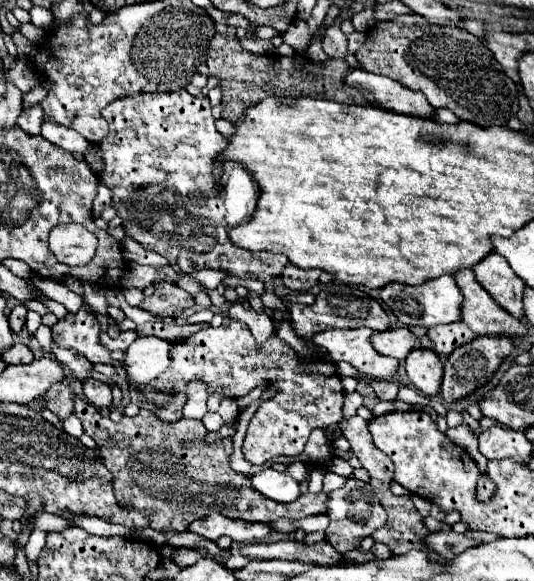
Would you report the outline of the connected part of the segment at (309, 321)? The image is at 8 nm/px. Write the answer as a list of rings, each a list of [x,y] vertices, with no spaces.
[[[330,282],[322,288],[322,292],[316,296],[316,304],[306,306],[306,304],[288,304],[286,308],[290,310],[292,316],[292,326],[302,340],[312,340],[312,334],[318,334],[322,330],[330,328],[372,328],[376,332],[384,332],[390,328],[390,318],[382,310],[382,306],[370,298],[366,292],[362,292],[356,286],[340,284],[340,282]]]

